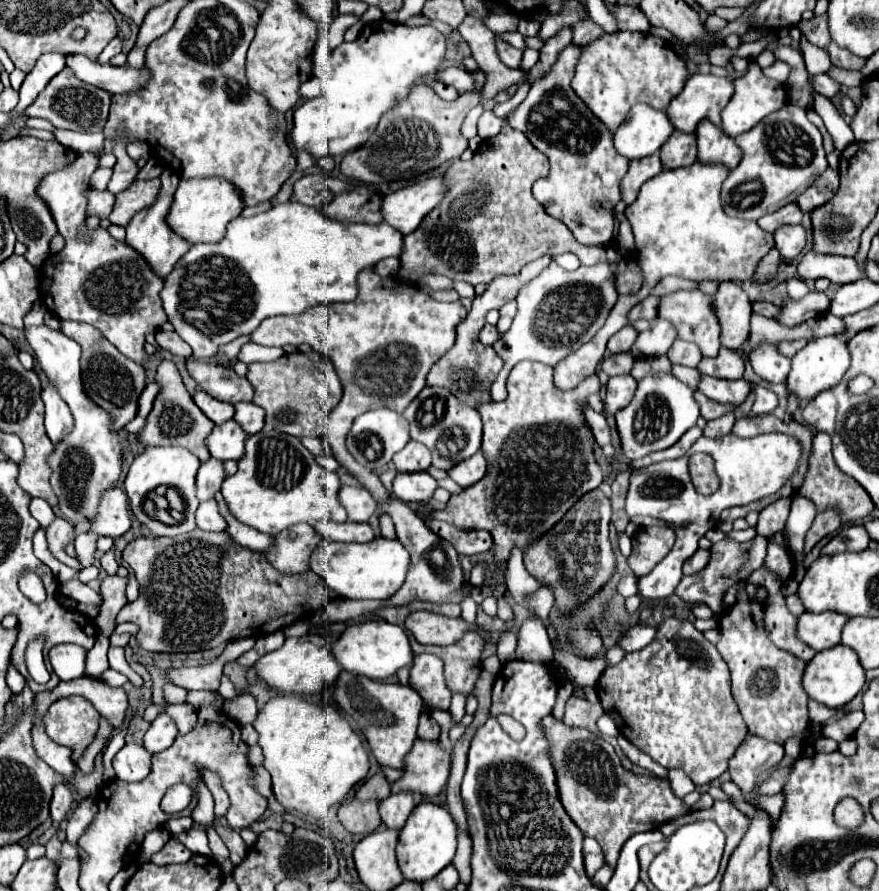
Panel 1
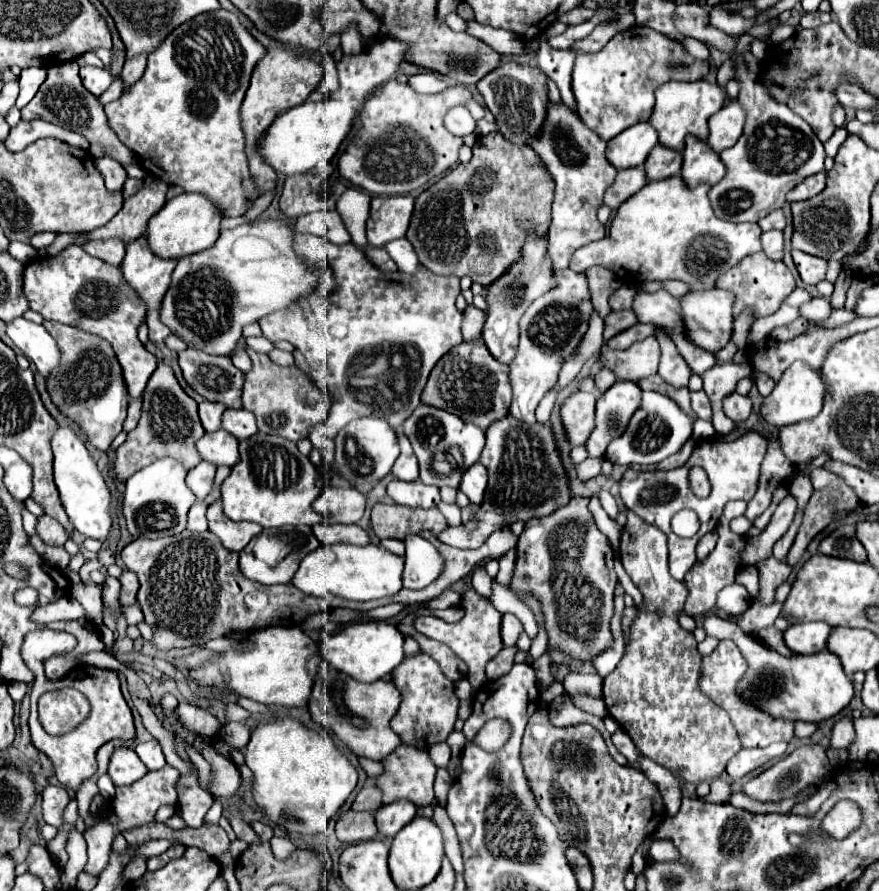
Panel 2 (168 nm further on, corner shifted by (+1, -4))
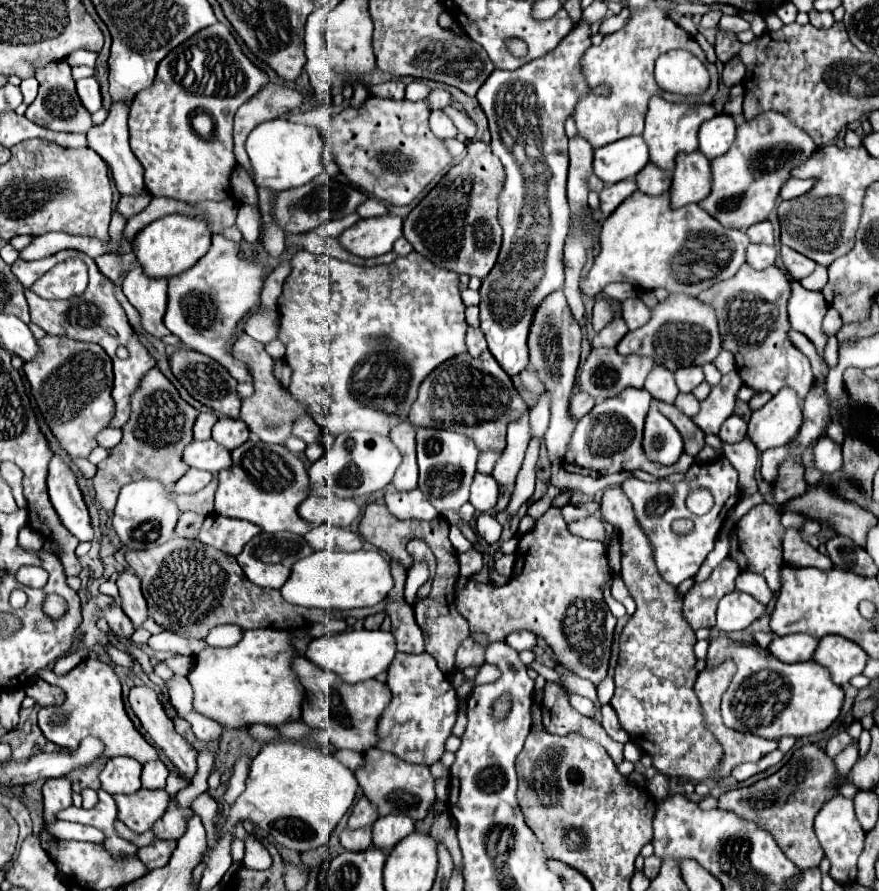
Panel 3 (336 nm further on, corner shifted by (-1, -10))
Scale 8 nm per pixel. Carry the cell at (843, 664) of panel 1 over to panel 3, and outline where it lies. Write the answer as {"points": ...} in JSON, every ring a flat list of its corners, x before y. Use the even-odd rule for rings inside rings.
{"points":[[729,637,711,639,707,667,717,665,727,657,737,663,737,673,721,701,721,713,727,727,751,731,767,739,781,739,783,735,793,735,799,739,825,731,839,717,845,693,831,681,831,673,823,665,815,661,783,663,767,649,753,643,735,643]]}

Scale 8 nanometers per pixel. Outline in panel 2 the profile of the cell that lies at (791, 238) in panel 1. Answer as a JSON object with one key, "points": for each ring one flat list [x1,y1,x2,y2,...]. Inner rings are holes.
{"points":[[783,231,761,233,761,247,769,259,781,261,783,259]]}

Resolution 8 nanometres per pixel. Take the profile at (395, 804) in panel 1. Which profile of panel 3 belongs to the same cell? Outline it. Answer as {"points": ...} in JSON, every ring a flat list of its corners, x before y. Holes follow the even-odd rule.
{"points":[[385,815,373,823,373,845,393,849,403,837,415,831,415,821,407,815]]}

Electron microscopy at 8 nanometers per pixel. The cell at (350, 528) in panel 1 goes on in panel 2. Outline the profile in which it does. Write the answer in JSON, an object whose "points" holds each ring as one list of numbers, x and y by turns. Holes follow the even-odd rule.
{"points":[[317,523,313,527,317,539,321,541,321,545,335,545,337,543,352,545,367,545,369,543,369,535,359,527,359,525,325,525,325,523]]}

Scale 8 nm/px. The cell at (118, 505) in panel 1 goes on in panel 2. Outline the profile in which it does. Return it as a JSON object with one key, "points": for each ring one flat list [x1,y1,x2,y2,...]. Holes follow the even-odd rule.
{"points":[[57,427,51,445,53,445,55,485,73,527,85,537,105,541,111,531,111,493,103,475,99,473,95,461,87,453,85,443,71,427]]}

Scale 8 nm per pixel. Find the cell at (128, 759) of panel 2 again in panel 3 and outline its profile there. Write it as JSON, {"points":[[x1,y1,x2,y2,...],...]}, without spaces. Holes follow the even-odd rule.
{"points":[[131,757,107,759,105,769,101,771,101,787,107,793,135,793,141,789,141,763]]}

